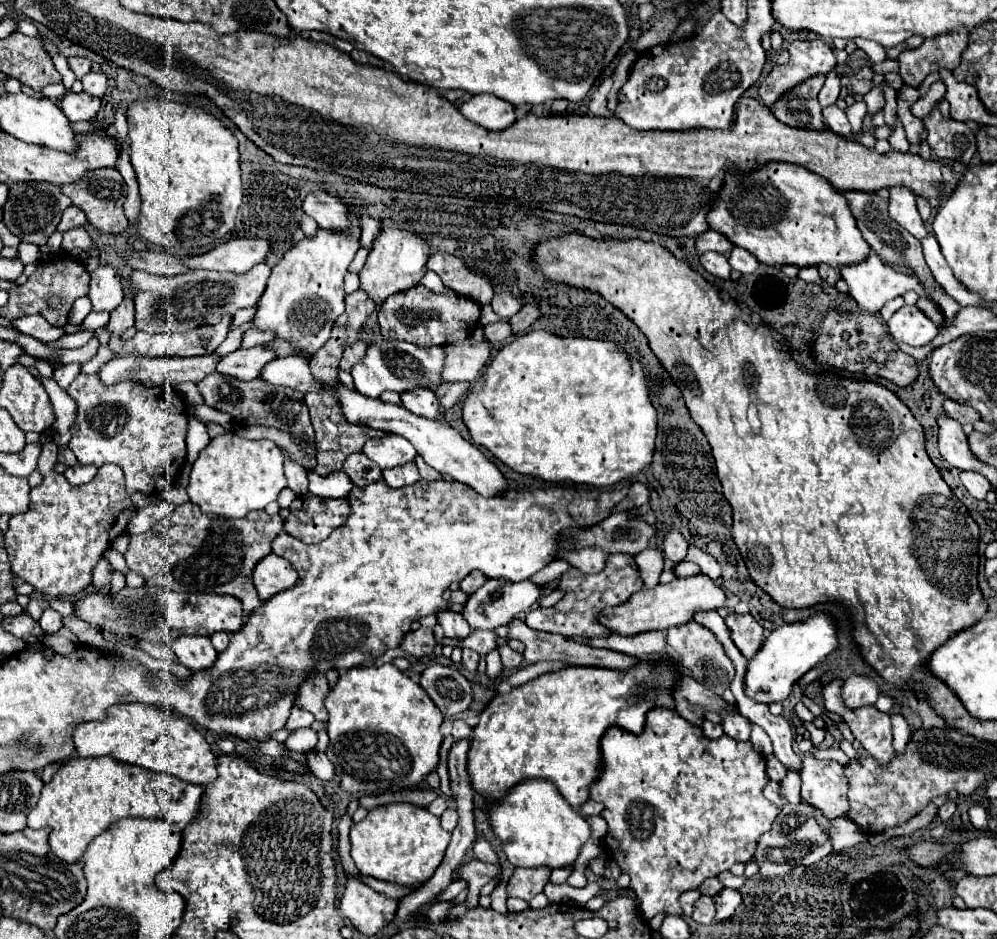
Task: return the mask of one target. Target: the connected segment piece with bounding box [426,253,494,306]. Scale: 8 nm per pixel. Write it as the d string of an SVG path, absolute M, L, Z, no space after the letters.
M434 253L430 255L426 269L438 273L442 283L459 295L469 297L482 306L492 301L494 293L488 279L480 277L478 273L470 273L458 257L448 253Z

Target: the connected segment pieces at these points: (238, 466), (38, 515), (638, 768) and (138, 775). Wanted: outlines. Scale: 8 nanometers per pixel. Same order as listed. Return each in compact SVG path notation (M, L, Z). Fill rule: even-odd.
M234 433L220 435L208 443L192 465L190 483L186 487L190 501L204 513L224 517L244 517L250 511L262 511L268 503L276 501L286 487L284 455L268 439L248 441Z
M46 441L46 443L42 445L42 455L40 455L40 459L38 459L38 467L36 467L36 469L42 473L44 479L42 479L42 483L40 483L38 487L34 487L32 493L30 493L30 509L28 509L26 513L22 513L22 515L10 517L10 527L8 527L8 533L4 535L4 543L6 543L6 551L8 551L8 559L10 559L10 563L12 563L14 575L18 575L18 577L22 577L24 581L32 583L32 585L36 587L36 591L46 593L48 597L78 597L78 595L92 583L92 571L94 571L98 559L100 559L100 557L104 555L104 551L108 549L110 541L116 539L120 533L126 533L126 531L128 531L128 523L130 523L132 515L136 513L136 505L132 503L132 499L130 499L130 495L128 495L128 491L126 491L126 487L124 487L124 471L122 471L118 465L104 465L104 467L98 469L98 475L96 475L92 481L88 481L88 483L84 483L84 485L70 485L68 479L66 479L62 473L56 473L54 470L55 465L58 463L57 456L59 447L56 446L58 445L54 443L54 441Z
M668 707L650 709L650 713L646 715L646 725L644 725L640 735L634 735L634 733L622 729L622 727L606 729L606 733L600 741L600 753L602 753L602 773L598 775L594 785L590 785L590 799L604 803L602 817L608 823L608 833L604 837L604 845L610 851L612 861L616 861L620 865L620 869L630 875L630 879L632 879L630 887L636 893L636 897L640 901L640 909L642 909L642 913L648 921L658 913L682 915L682 909L680 909L680 903L678 903L680 893L690 891L690 889L698 889L698 885L706 877L716 877L718 873L730 869L734 863L744 863L746 865L754 855L754 847L756 847L758 837L770 829L772 821L780 813L780 809L776 805L772 805L770 801L764 801L764 797L762 797L762 787L768 783L764 755L756 753L750 741L734 741L728 735L722 735L720 739L712 741L712 739L704 737L700 727L684 721L674 709L668 709Z
M76 757L60 767L50 783L44 785L36 807L28 815L28 827L50 827L50 851L64 863L84 857L90 841L124 817L166 819L180 827L190 825L204 809L204 787L184 783L172 775L154 773L136 765L118 763L112 757Z

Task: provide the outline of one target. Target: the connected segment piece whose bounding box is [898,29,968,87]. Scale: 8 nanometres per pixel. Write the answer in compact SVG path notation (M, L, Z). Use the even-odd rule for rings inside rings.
M956 29L956 33L946 33L944 37L924 41L920 47L904 49L898 57L900 77L908 85L918 87L932 71L942 67L954 69L960 63L960 53L966 45L966 39L968 29Z

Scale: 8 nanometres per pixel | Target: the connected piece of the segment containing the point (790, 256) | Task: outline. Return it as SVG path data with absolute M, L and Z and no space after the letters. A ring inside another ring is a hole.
M768 165L768 169L756 169L756 173L750 175L732 173L720 191L720 201L716 201L712 217L708 219L710 229L724 233L734 245L748 249L760 263L774 267L812 267L826 263L834 269L842 269L846 265L862 263L870 255L868 241L856 225L846 197L838 189L832 189L824 177L816 177L816 173L808 173L808 169L800 169L798 165Z

